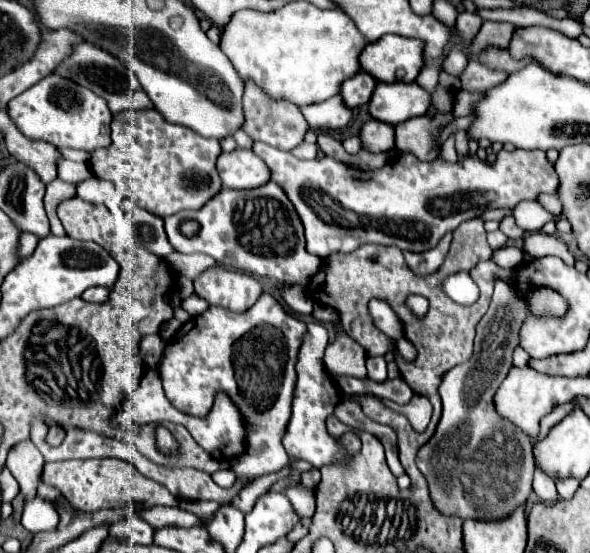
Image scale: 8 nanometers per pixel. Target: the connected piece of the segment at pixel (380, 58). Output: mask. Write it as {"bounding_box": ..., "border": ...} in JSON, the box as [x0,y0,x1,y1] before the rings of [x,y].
{"bounding_box":[360,35,424,83],"border":[[[384,35],[368,43],[360,55],[360,65],[378,81],[412,83],[424,65],[424,41],[398,35]]]}

